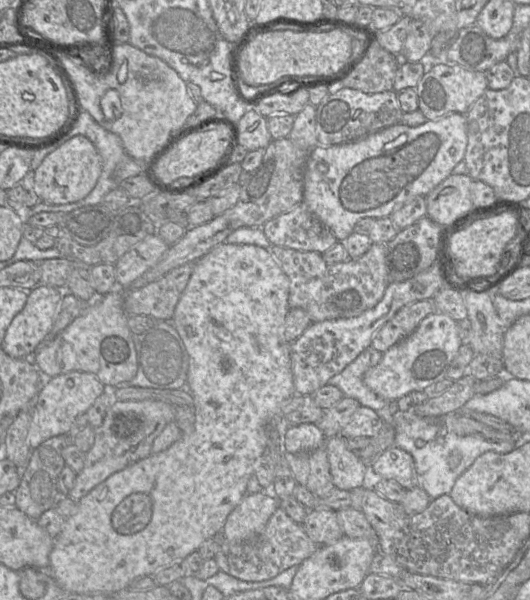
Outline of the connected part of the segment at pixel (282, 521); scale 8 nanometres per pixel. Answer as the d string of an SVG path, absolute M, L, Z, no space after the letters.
M281 508L272 514L264 529L255 536L243 541L228 541L222 535L216 538L218 551L215 560L219 569L237 579L251 582L269 580L292 566L299 566L319 548L302 525L294 522Z

